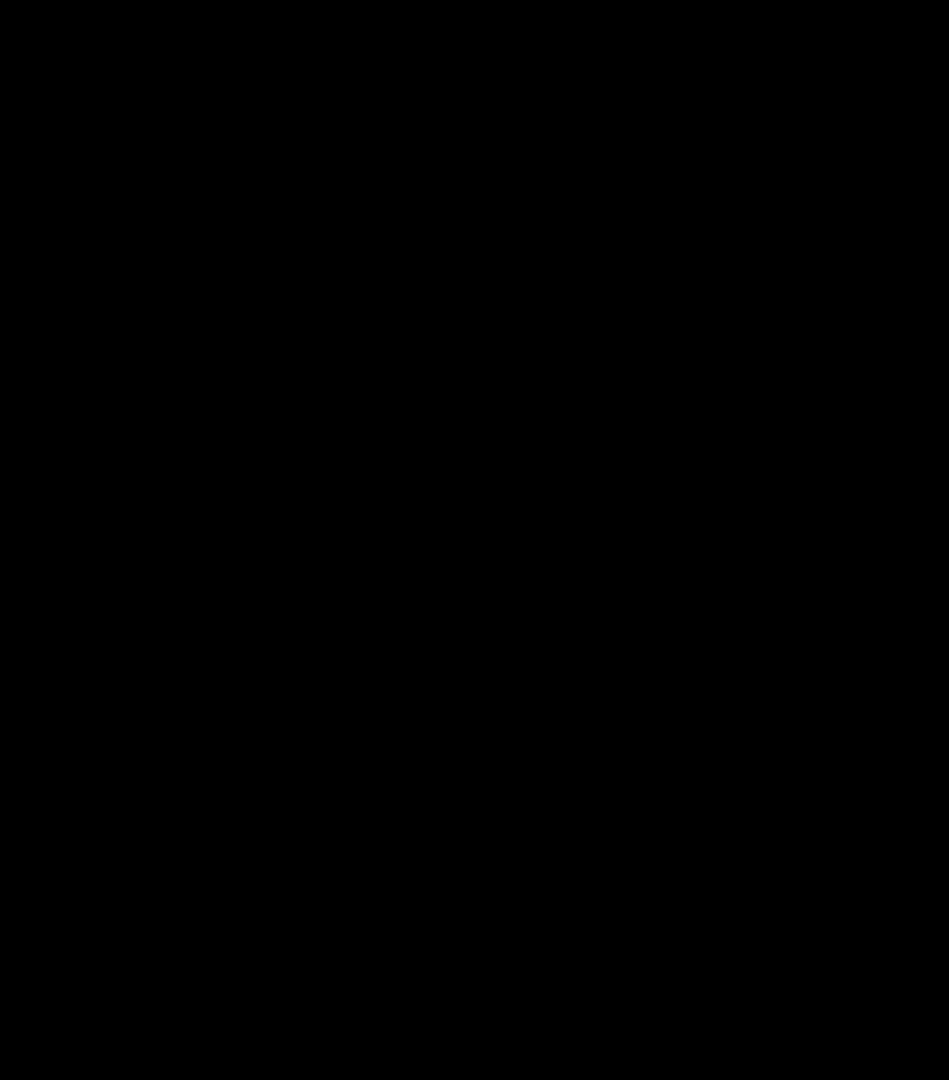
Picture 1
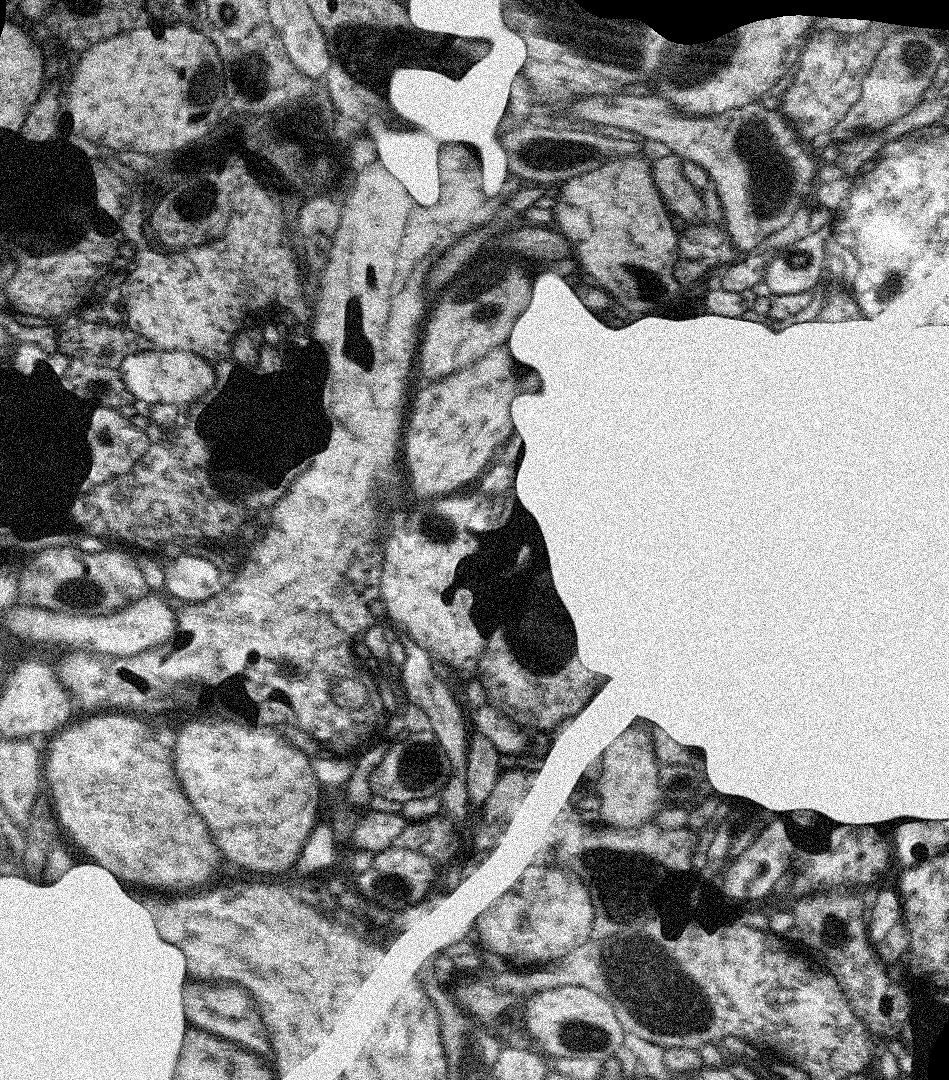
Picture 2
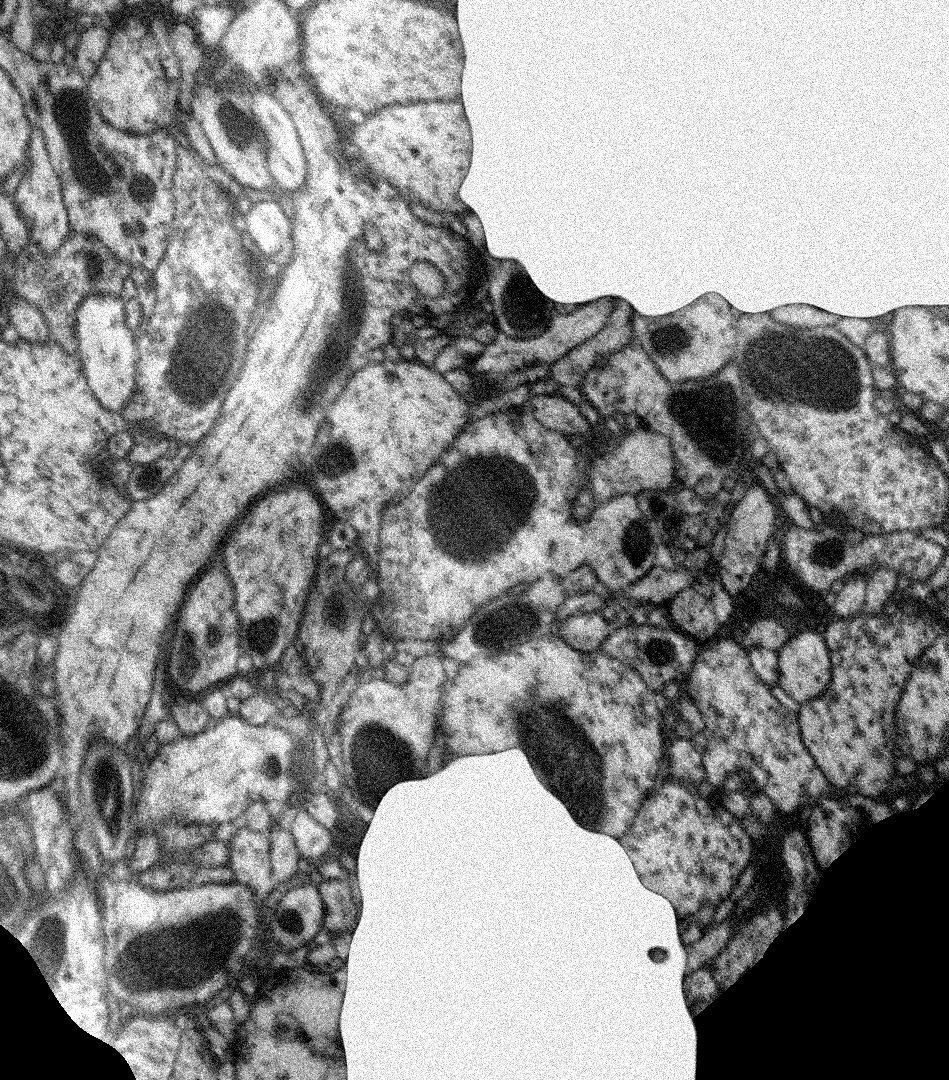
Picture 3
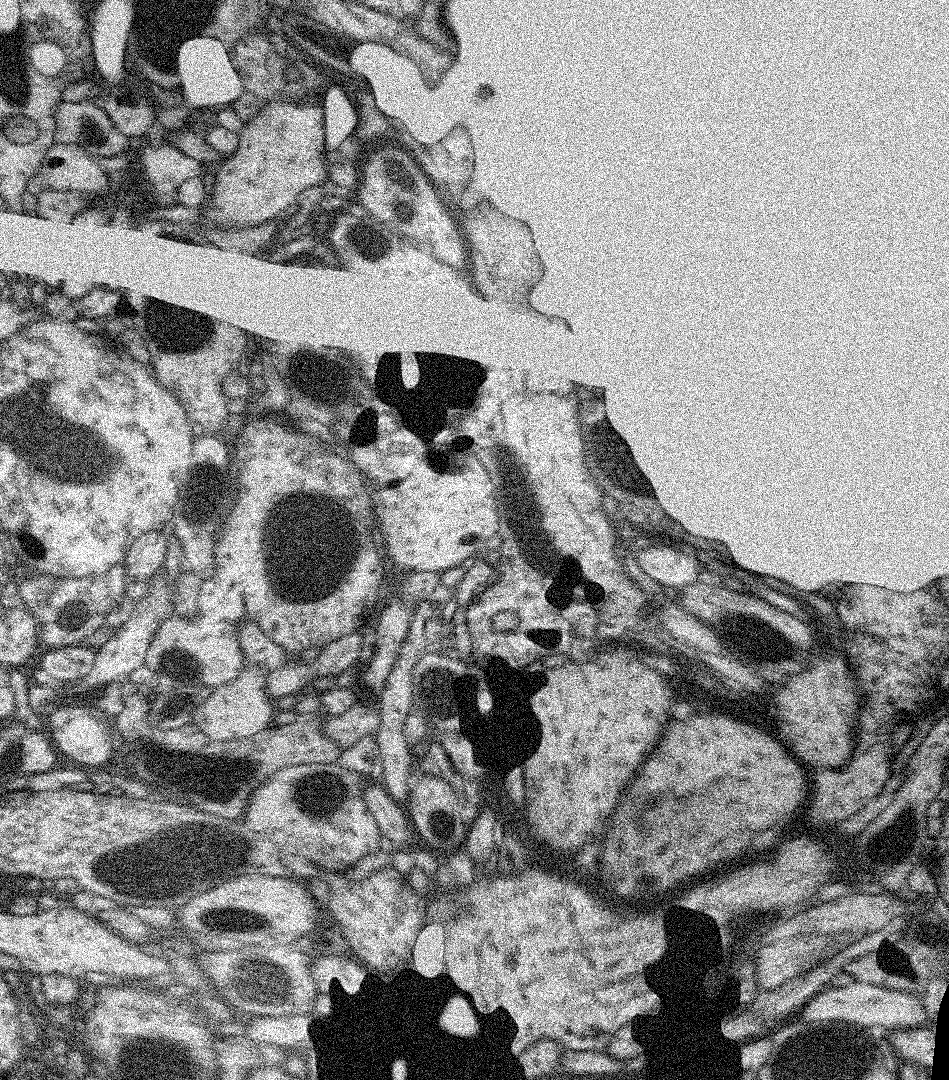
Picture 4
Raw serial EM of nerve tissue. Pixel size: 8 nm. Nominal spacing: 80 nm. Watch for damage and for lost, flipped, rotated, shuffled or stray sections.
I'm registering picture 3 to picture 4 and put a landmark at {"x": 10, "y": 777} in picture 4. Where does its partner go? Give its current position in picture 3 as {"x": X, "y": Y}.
{"x": 823, "y": 543}

